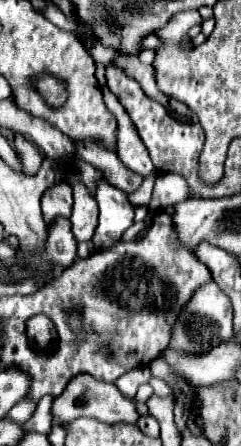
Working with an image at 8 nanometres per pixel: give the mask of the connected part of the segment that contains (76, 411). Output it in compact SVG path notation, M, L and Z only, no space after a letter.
M85 375L85 377L73 377L71 385L67 385L65 391L61 393L61 397L57 397L53 401L53 417L57 417L61 423L73 421L77 417L93 417L93 419L107 423L107 425L117 425L117 423L133 425L133 423L137 423L139 413L135 407L135 399L125 397L115 387L115 383L105 383L105 381L99 381L91 375Z

